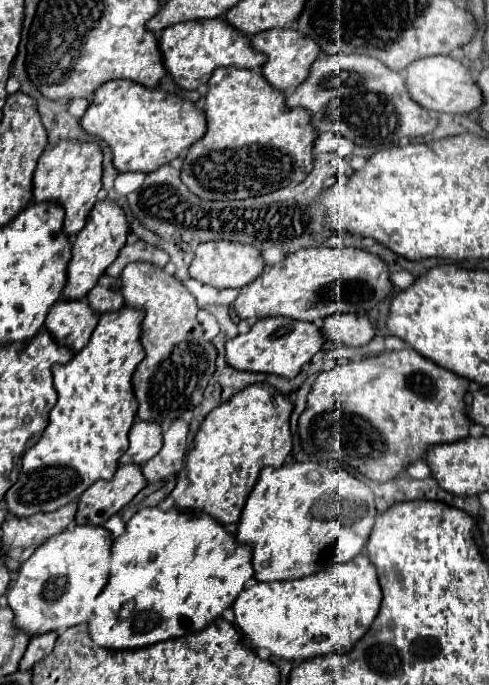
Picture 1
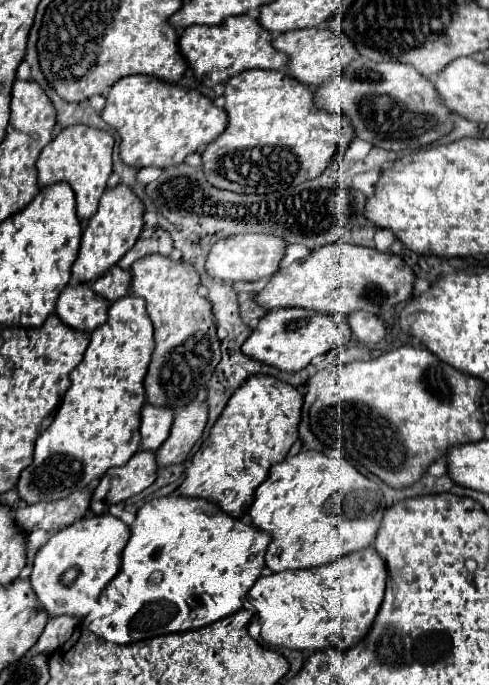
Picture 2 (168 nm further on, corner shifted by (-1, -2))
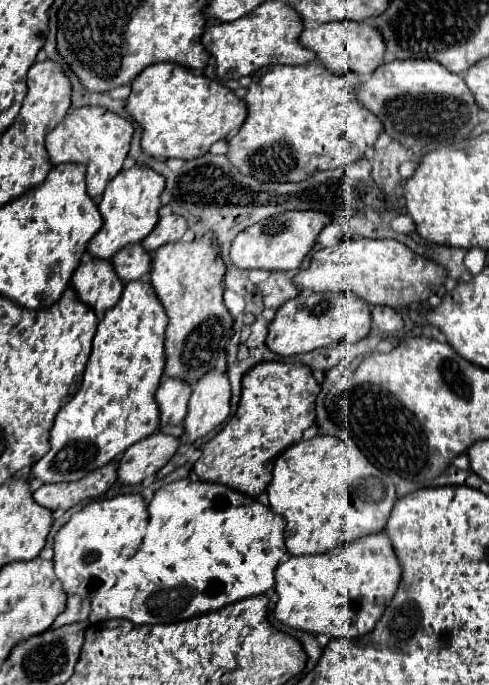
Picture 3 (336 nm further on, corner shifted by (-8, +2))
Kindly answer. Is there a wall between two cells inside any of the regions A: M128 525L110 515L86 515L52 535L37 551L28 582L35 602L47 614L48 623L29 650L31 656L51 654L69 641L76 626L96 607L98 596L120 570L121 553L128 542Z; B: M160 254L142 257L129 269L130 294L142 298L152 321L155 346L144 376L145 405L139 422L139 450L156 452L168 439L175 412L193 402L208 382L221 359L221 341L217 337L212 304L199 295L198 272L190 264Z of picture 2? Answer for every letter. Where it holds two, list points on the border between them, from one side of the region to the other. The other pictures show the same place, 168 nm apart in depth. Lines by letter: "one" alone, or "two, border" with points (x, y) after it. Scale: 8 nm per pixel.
A: two, border (49, 619), (53, 616), (66, 615), (76, 616), (80, 620)
B: two, border (146, 402), (159, 407), (168, 407), (174, 412)

